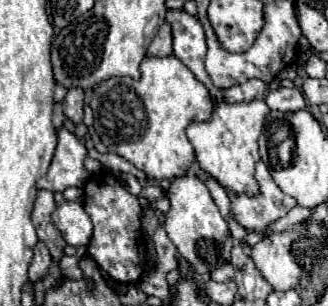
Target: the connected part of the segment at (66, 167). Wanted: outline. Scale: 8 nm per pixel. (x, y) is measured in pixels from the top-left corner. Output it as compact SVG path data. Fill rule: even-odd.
M65 126L57 128L57 136L59 144L55 156L47 174L37 180L37 188L47 188L51 192L63 192L67 186L81 188L89 176L83 164L87 158L87 148Z

